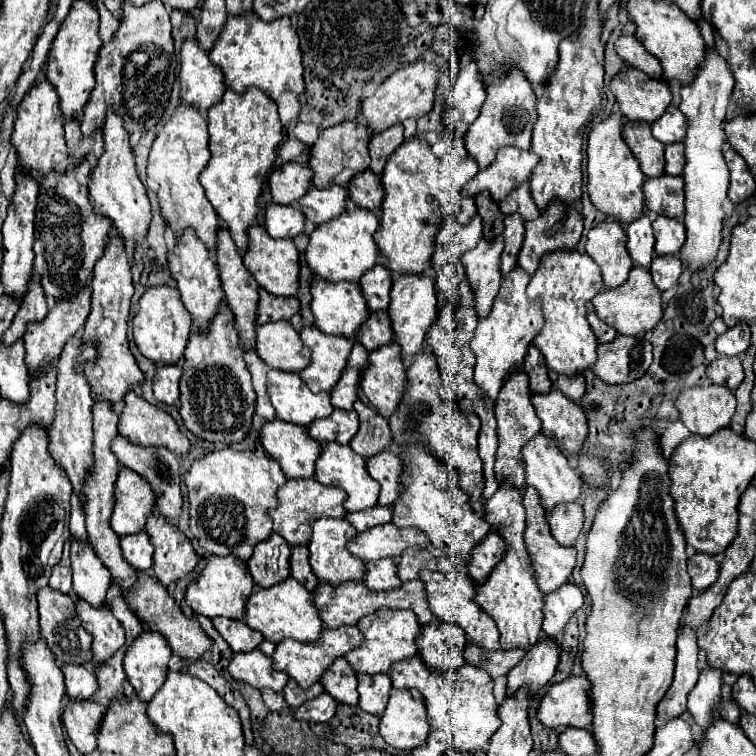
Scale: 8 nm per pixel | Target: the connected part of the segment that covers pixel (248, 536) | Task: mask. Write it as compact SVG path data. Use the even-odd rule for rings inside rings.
M222 448L194 460L184 474L188 488L190 532L208 554L234 554L242 560L252 556L254 544L270 536L272 524L266 516L268 508L278 504L276 492L286 482L278 462L266 454L252 450Z

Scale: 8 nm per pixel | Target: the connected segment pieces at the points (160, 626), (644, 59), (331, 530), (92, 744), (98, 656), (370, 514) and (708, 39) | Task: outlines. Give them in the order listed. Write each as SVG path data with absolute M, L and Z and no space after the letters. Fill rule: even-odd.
M138 572L138 584L134 584L130 592L124 592L124 596L130 602L130 608L134 608L138 618L144 622L144 626L148 630L160 632L170 642L172 654L180 656L182 660L202 660L204 654L212 648L212 638L200 628L200 624L196 624L192 618L186 618L174 598L166 592L166 588L146 576L146 572Z
M620 36L616 40L616 52L626 64L642 70L650 78L662 78L660 62L634 36Z
M320 518L320 520L314 520L310 526L312 526L310 544L308 544L310 564L312 564L312 570L318 576L318 580L328 582L332 586L338 586L338 584L350 582L350 580L360 582L364 576L364 562L346 550L346 542L356 536L356 530L344 518L340 518L340 520L338 518Z
M68 700L64 708L64 728L80 754L90 754L96 748L96 728L102 722L106 706L92 700Z
M74 598L74 600L82 626L94 636L92 642L94 664L100 664L124 644L124 628L122 624L118 624L108 604L104 604L102 608L94 608L82 598Z
M372 506L368 510L360 510L360 512L346 512L344 516L358 532L378 526L378 524L386 524L392 520L392 506Z
M700 18L697 22L698 26L701 29L701 35L704 39L705 45L707 45L707 49L713 48L714 42L714 35L713 35L713 28L712 26L705 21L703 18Z

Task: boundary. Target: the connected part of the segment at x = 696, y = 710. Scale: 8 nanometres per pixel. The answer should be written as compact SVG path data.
M708 668L700 674L696 688L688 696L688 710L692 712L694 720L700 728L708 728L714 718L718 718L716 704L720 702L720 686L722 686L722 672Z

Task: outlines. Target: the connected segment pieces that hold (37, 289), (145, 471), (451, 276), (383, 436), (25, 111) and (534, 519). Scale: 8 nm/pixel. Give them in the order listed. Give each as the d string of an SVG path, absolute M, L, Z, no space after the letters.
M32 276L32 280L28 282L28 292L26 296L22 298L22 304L20 304L20 310L16 312L10 328L4 332L4 344L10 346L12 342L16 342L18 338L24 336L26 332L26 326L28 322L34 322L34 320L42 320L48 312L48 306L46 306L46 294L44 294L44 288L38 280L38 276Z
M116 436L112 440L112 452L116 454L118 462L134 472L138 472L154 490L156 494L156 510L168 518L168 520L176 520L180 516L182 510L182 494L180 494L180 464L174 452L170 452L168 448L148 448L148 446L140 446L134 444L130 440L126 440L124 436Z
M448 214L444 218L444 222L440 224L440 228L436 230L434 236L434 254L432 254L432 270L434 270L434 280L436 286L442 290L442 294L446 296L448 304L456 304L458 302L458 284L464 280L464 268L462 268L462 252L474 248L474 244L478 244L478 240L482 238L482 220L476 214L468 224L460 224L456 220L454 214Z
M360 400L354 402L354 410L358 412L358 418L360 418L360 430L350 440L348 446L362 458L370 458L378 452L388 450L392 440L388 420L382 418L372 408L368 408L366 404L362 404Z
M44 78L36 86L32 86L24 100L18 106L18 120L14 124L12 146L18 152L18 166L26 168L26 172L42 174L42 172L64 172L68 168L68 150L64 142L64 114L60 110L60 98L54 86Z
M526 486L524 490L524 508L526 508L526 530L524 530L524 544L528 548L528 556L532 560L532 572L536 578L538 588L546 594L546 592L554 592L554 588L560 588L568 576L572 574L572 568L576 564L576 548L570 546L560 546L552 534L550 534L550 526L546 524L546 512L540 504L540 496L538 492L534 492L534 488Z

